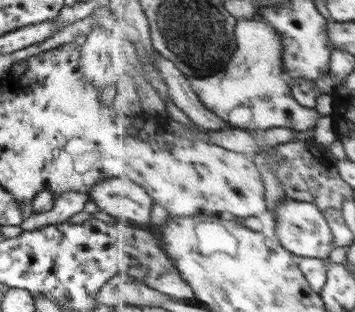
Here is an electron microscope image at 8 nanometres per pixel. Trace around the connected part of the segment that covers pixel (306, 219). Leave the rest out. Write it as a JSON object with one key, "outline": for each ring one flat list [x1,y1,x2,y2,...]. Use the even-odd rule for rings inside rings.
{"outline":[[290,198,281,203,277,209,276,234,282,245,293,251,297,256,329,258,336,249,333,241,335,235,327,215,318,207,318,204,306,200]]}

